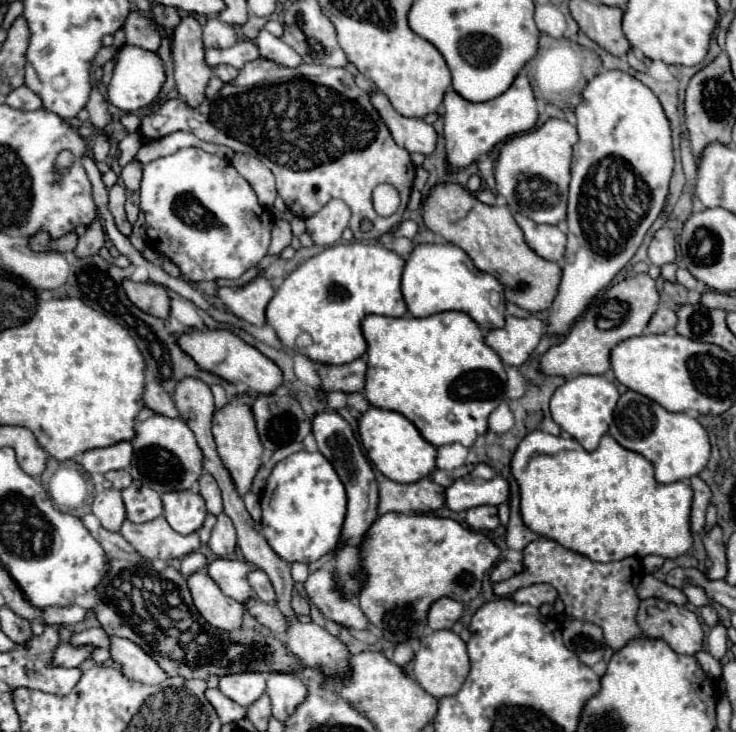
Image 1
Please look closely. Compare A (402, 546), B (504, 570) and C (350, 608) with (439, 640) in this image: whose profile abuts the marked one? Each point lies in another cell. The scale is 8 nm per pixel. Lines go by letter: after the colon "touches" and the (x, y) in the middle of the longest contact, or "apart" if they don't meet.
A: touches (423, 636)
B: apart
C: apart

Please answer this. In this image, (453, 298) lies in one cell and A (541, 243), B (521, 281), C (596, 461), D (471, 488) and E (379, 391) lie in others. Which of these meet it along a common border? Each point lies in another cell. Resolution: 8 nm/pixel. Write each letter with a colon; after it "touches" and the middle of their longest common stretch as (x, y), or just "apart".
A: apart
B: touches (474, 263)
C: apart
D: apart
E: touches (450, 310)

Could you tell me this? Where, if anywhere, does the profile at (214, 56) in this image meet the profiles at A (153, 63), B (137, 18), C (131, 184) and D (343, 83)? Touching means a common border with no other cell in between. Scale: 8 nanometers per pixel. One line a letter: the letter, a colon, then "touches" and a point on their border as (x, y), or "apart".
A: apart
B: apart
C: apart
D: touches (248, 62)

